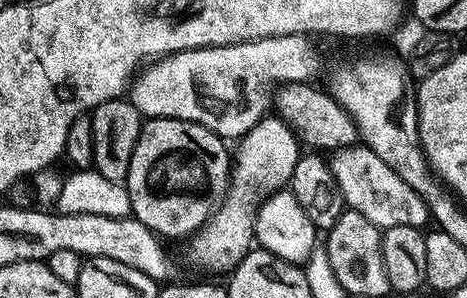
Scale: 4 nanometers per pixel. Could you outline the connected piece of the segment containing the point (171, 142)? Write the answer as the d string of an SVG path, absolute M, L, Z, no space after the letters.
M153 116L141 125L141 133L131 154L131 166L124 185L129 191L132 215L154 234L190 233L201 227L220 204L229 184L231 152L226 141L197 120L179 120L176 116Z

